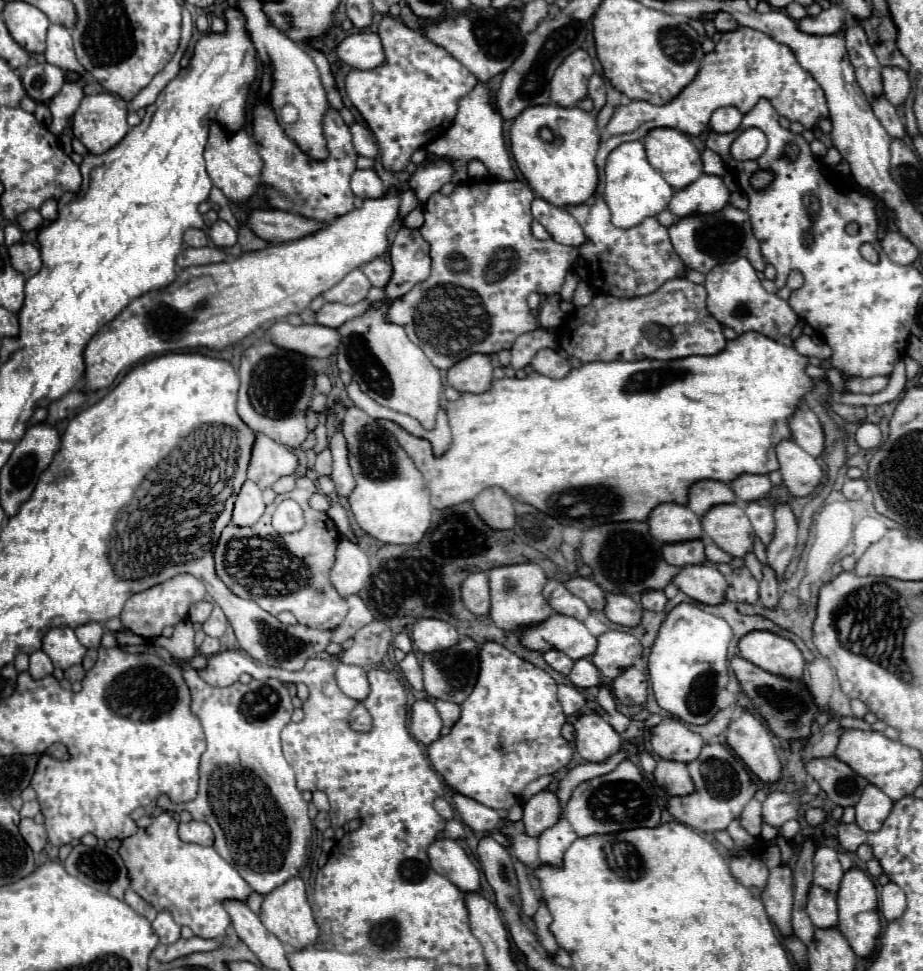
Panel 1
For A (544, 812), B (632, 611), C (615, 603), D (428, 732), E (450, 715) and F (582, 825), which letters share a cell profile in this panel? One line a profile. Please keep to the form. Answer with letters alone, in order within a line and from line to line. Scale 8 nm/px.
A
B C
D
E
F

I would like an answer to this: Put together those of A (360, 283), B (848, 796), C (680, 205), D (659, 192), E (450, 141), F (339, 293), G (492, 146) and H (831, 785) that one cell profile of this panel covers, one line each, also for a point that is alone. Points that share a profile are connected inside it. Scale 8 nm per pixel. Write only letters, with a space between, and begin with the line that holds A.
A F
B H
C
D
E G

